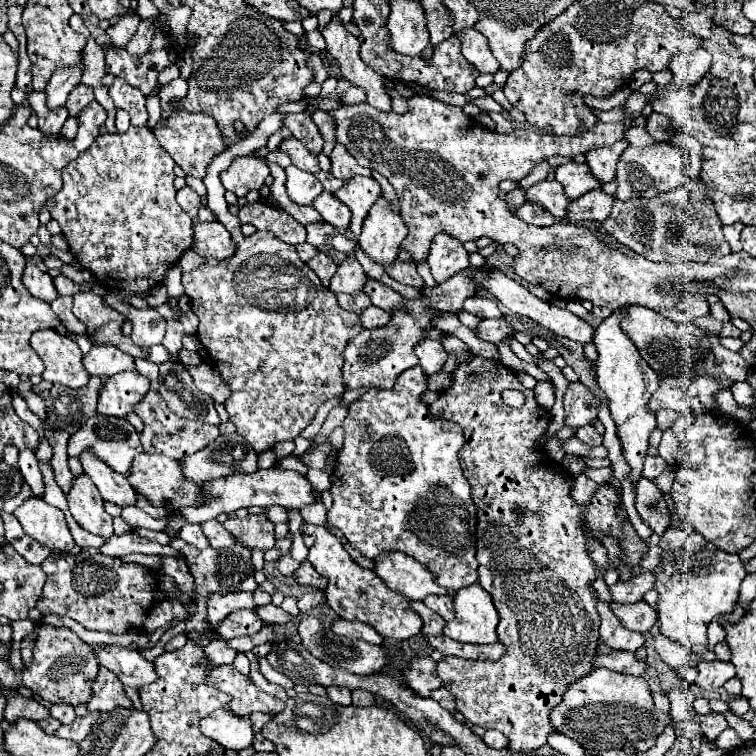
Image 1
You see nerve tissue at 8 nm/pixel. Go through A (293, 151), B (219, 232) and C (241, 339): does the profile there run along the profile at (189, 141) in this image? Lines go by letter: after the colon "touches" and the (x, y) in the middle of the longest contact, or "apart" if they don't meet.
A: apart
B: apart
C: touches (211, 162)

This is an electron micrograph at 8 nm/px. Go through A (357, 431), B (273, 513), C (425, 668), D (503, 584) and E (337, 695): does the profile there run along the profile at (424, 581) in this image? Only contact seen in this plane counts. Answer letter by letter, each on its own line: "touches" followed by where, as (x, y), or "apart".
A: touches (419, 563)
B: apart
C: apart
D: apart
E: apart

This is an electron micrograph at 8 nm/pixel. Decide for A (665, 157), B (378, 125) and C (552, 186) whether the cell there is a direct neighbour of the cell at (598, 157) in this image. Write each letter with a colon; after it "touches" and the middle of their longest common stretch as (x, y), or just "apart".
A: touches (618, 159)
B: touches (604, 145)
C: apart

